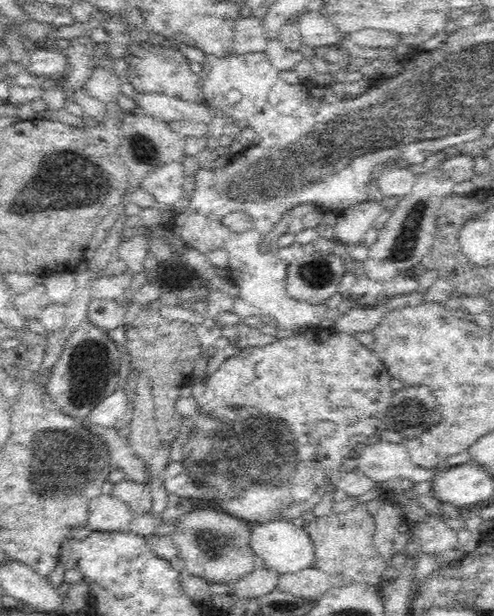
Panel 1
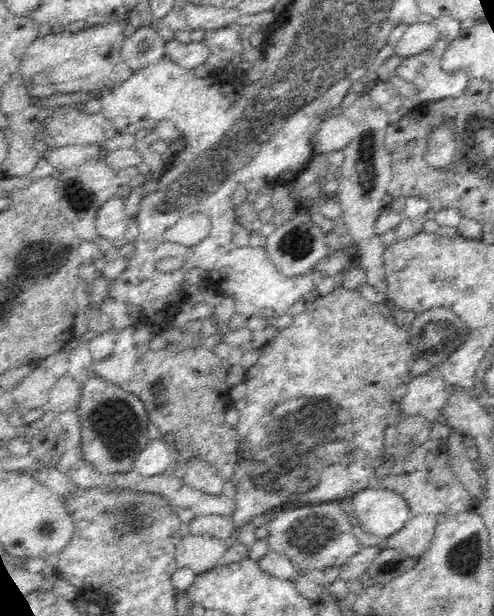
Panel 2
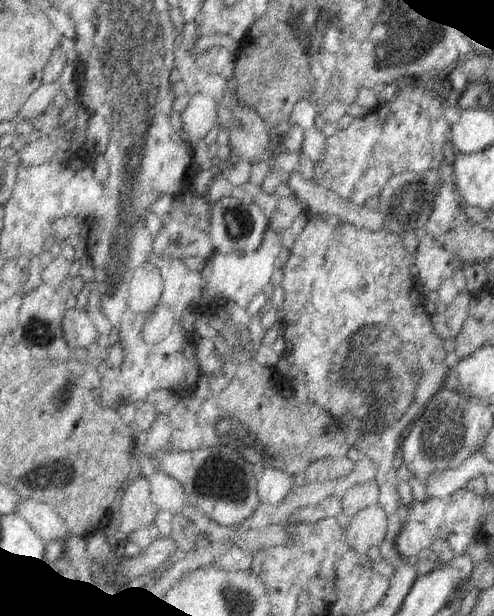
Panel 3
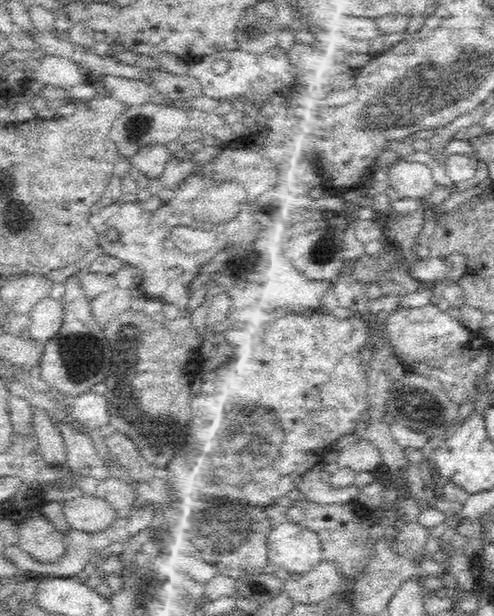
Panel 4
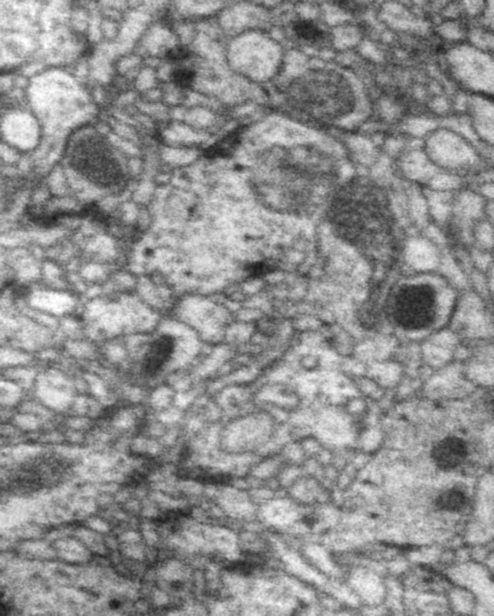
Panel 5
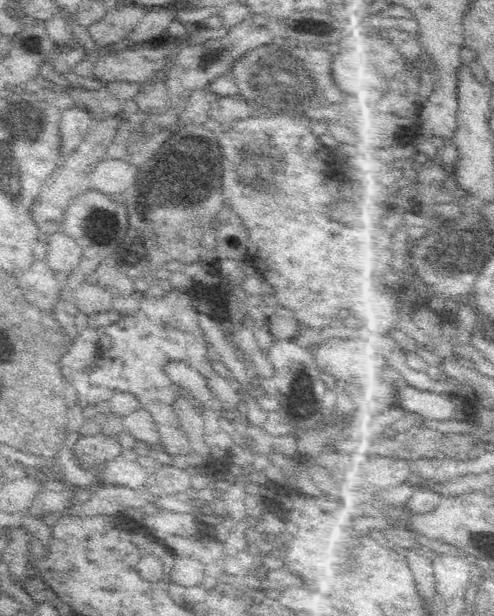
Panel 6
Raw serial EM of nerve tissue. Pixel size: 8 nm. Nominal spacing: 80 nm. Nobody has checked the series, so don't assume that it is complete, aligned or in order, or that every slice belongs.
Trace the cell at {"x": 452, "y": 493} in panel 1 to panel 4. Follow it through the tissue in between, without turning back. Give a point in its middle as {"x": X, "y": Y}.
{"x": 472, "y": 460}

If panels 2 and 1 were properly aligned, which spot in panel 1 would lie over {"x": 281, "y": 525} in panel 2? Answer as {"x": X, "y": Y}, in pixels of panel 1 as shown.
{"x": 190, "y": 519}

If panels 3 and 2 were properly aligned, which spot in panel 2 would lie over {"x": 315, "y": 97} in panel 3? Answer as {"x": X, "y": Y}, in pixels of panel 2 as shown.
{"x": 438, "y": 195}

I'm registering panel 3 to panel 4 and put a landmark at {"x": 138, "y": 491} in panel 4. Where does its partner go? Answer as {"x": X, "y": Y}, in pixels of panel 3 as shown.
{"x": 362, "y": 480}

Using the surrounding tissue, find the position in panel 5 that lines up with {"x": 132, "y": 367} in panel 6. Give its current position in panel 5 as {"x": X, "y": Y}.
{"x": 319, "y": 419}

